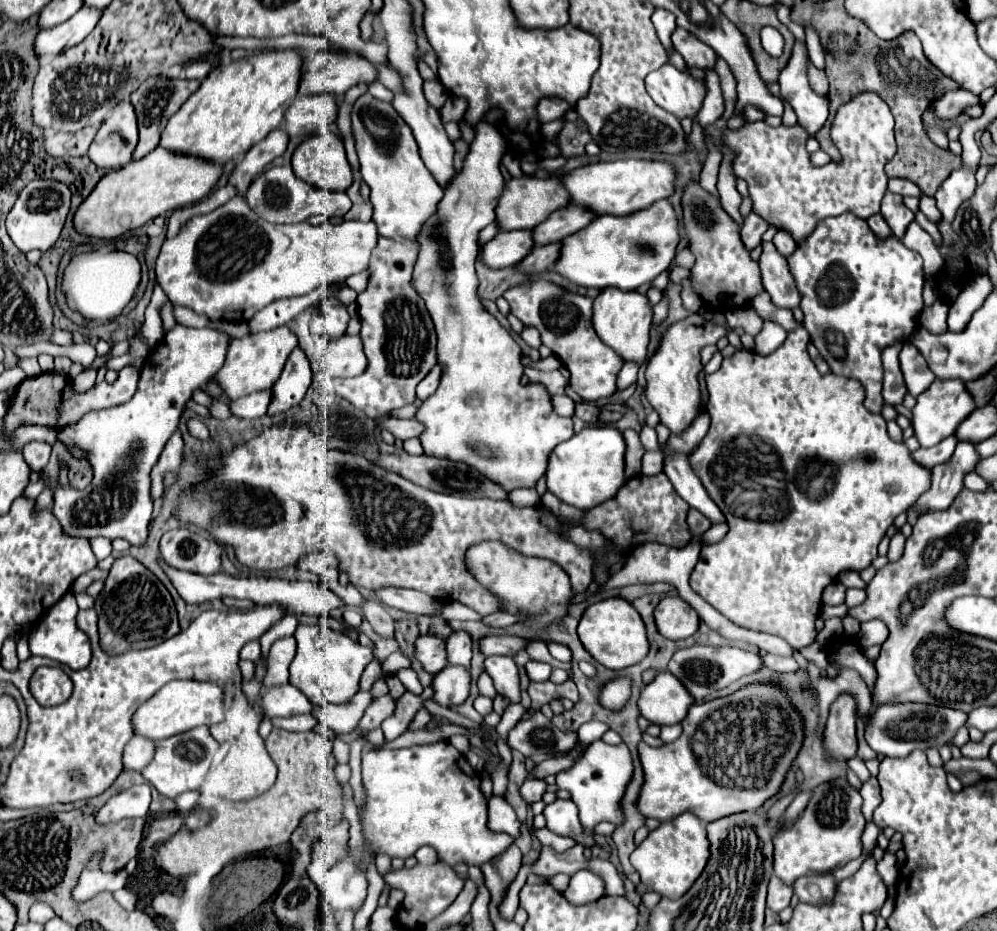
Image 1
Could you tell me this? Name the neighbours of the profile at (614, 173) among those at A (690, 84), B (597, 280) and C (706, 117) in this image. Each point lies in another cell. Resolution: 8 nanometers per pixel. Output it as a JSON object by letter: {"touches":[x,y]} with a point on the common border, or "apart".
{"A":"apart","B":{"touches":[632,212]},"C":"apart"}

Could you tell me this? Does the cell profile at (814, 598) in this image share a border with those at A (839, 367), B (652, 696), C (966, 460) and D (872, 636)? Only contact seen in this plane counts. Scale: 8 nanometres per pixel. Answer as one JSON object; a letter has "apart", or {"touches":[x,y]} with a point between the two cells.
{"A":{"touches":[863,388]},"B":"apart","C":{"touches":[926,490]},"D":"apart"}

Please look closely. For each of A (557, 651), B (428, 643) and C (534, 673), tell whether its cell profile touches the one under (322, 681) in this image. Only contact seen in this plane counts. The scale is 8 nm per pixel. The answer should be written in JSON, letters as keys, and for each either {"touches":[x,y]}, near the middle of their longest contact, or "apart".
{"A":"apart","B":"apart","C":"apart"}

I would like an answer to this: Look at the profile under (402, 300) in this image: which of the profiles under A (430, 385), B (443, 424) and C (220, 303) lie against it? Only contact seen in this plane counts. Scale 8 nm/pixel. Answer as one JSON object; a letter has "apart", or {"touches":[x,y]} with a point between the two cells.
{"A":{"touches":[423,378]},"B":{"touches":[424,302]},"C":{"touches":[371,252]}}

